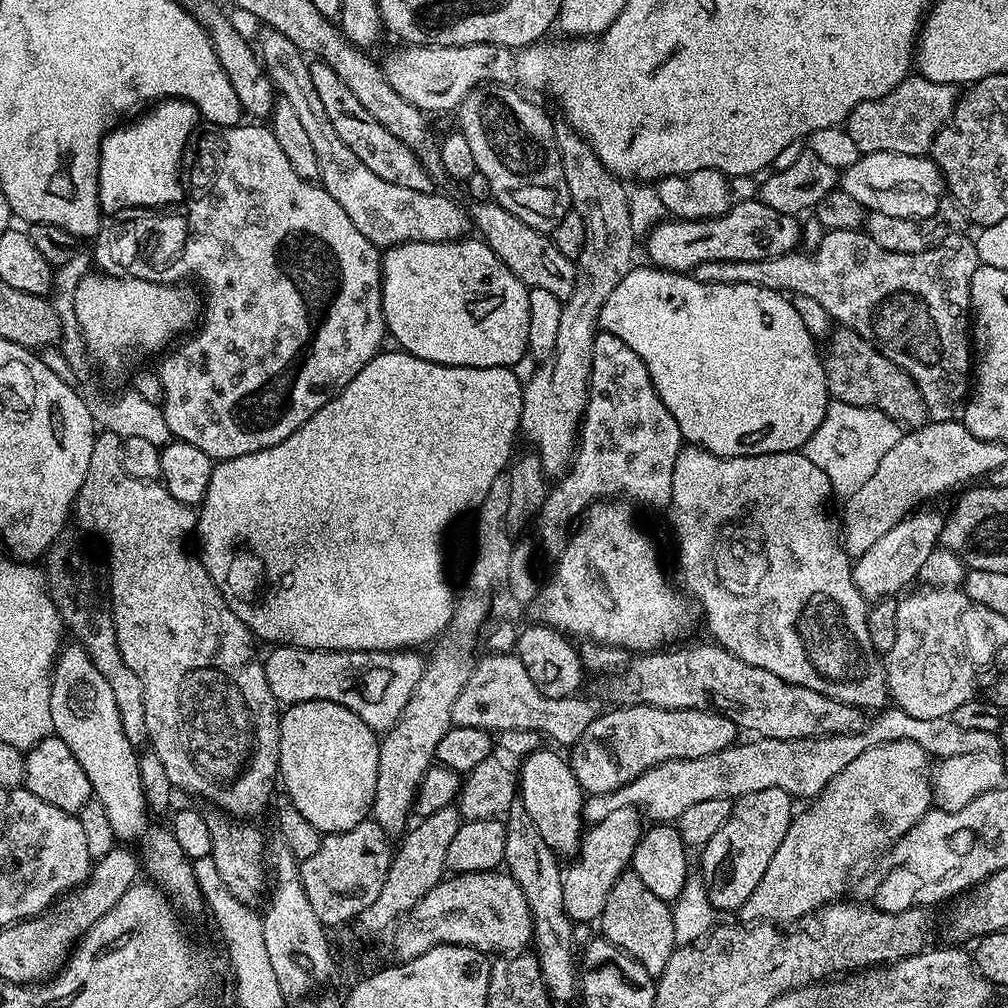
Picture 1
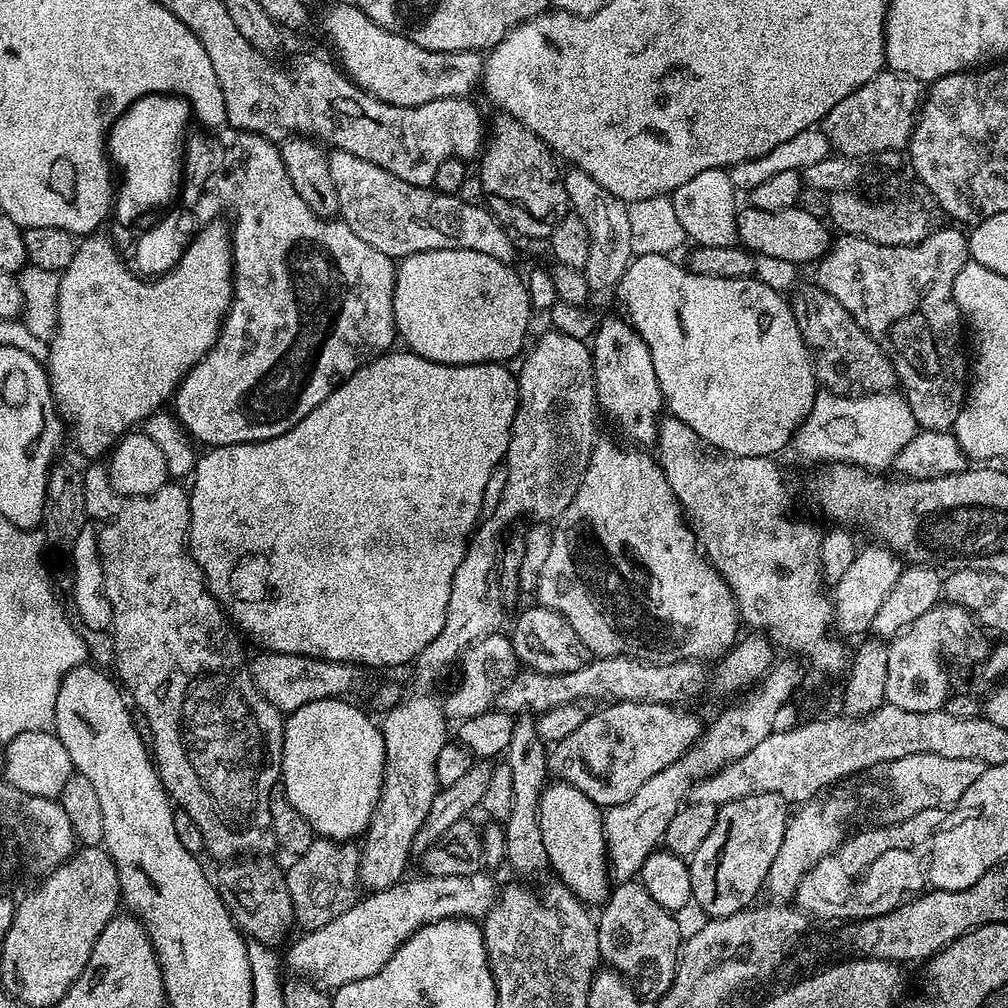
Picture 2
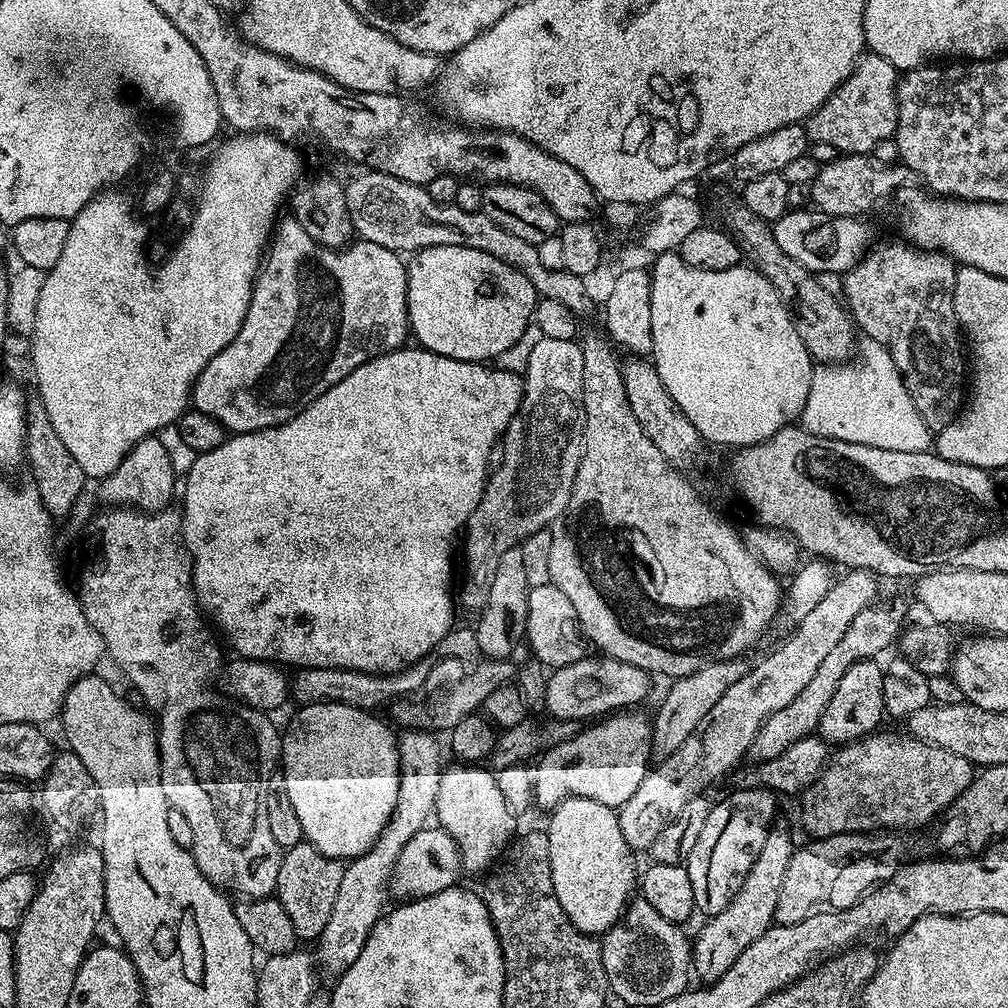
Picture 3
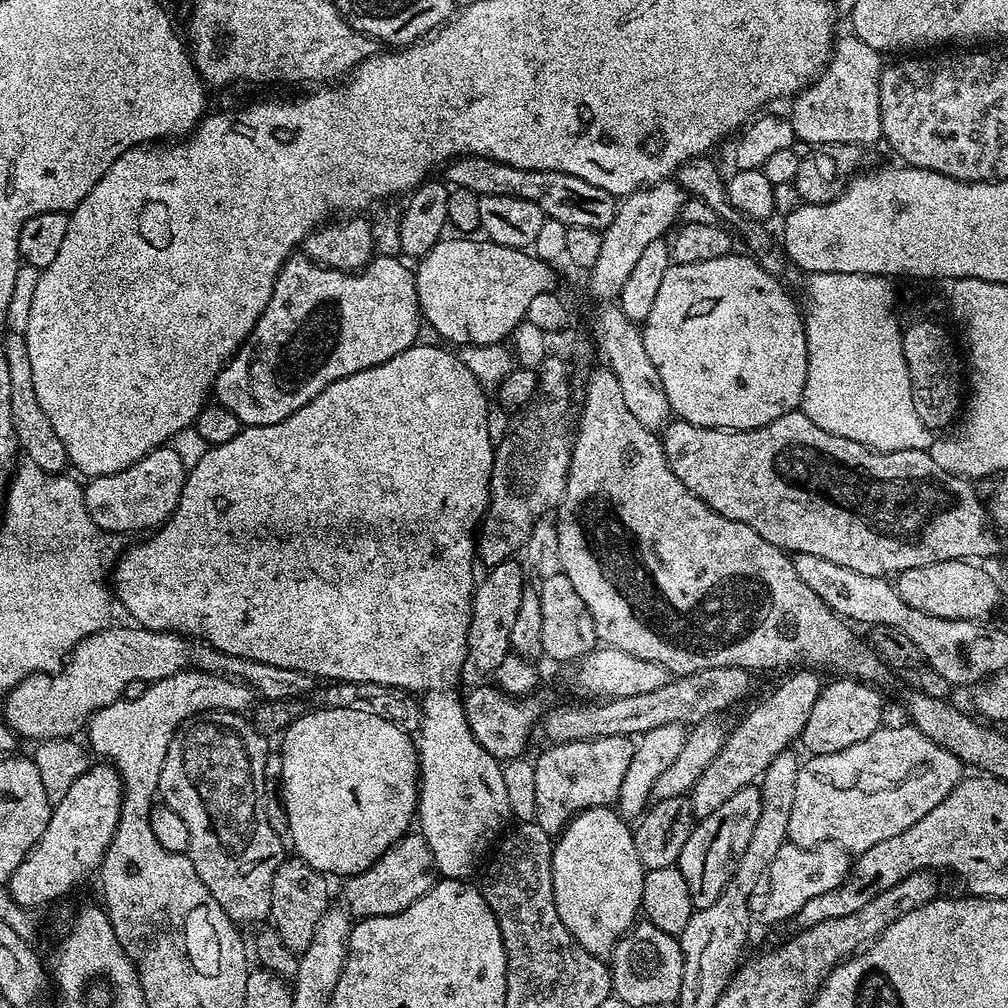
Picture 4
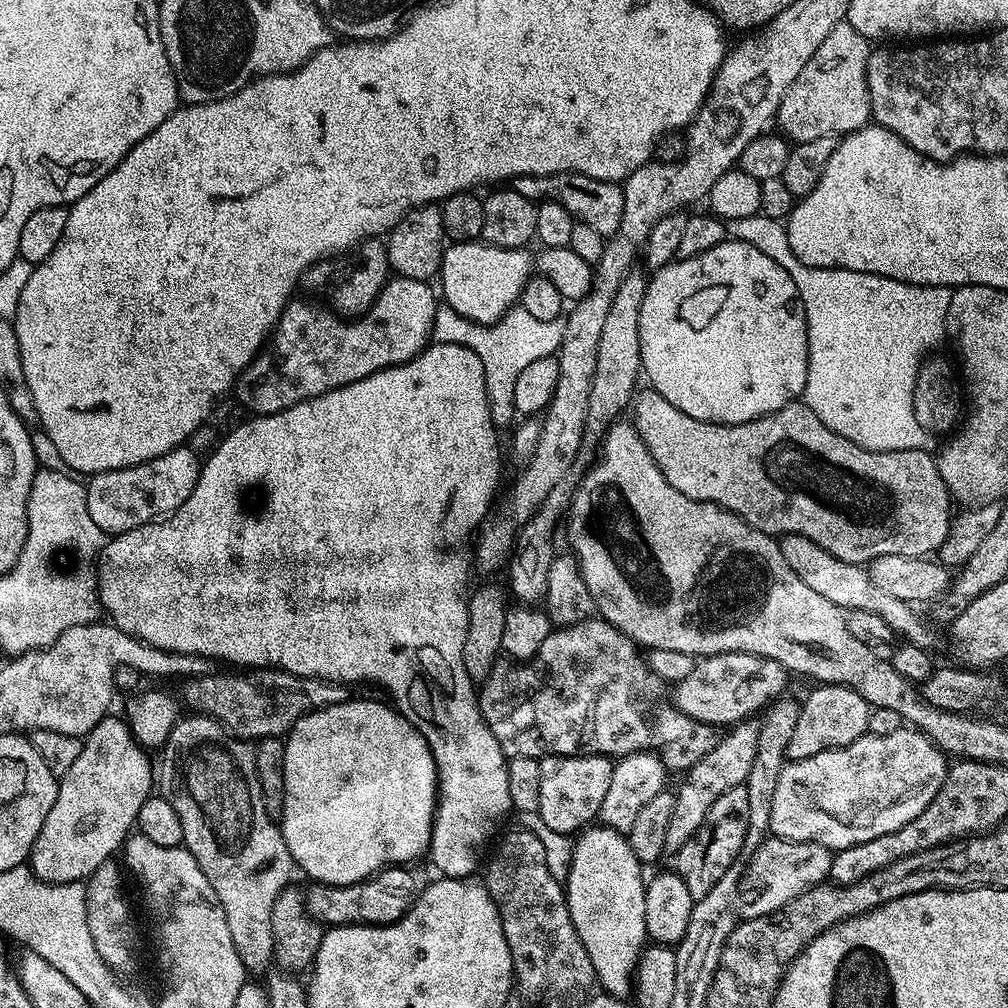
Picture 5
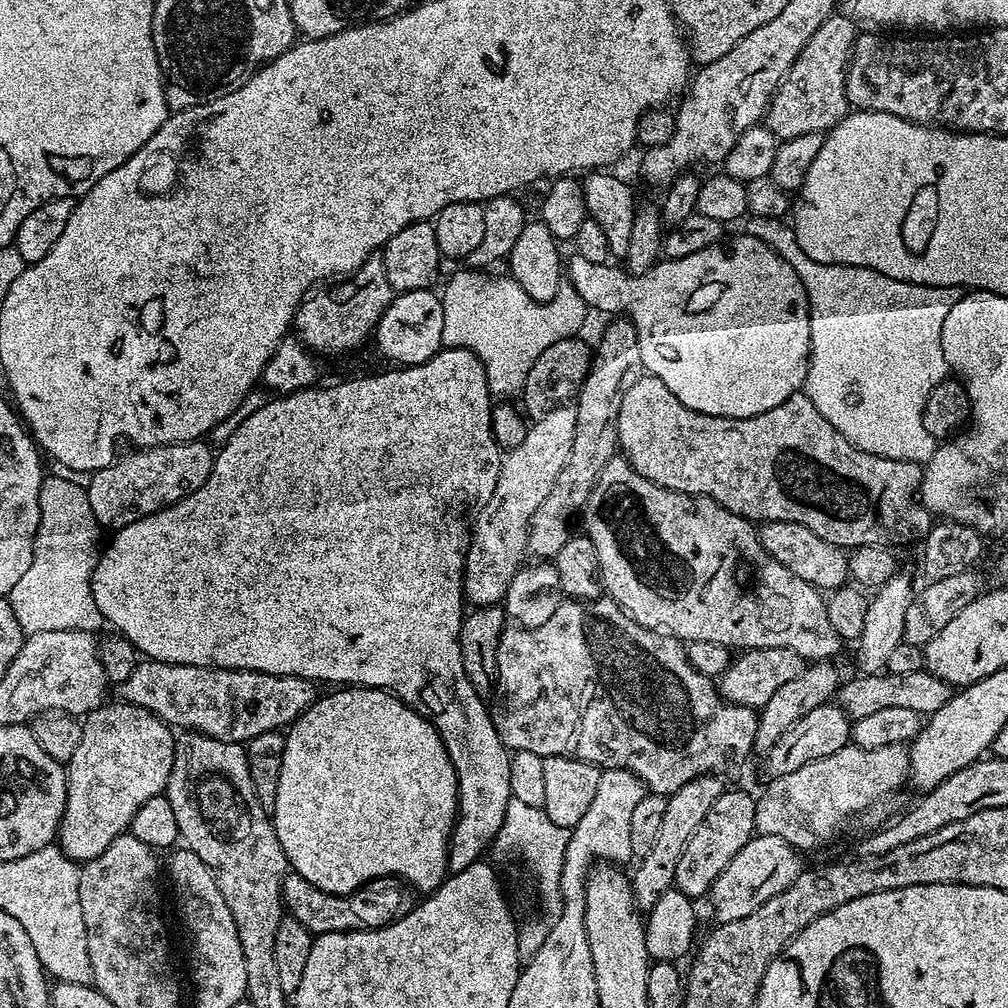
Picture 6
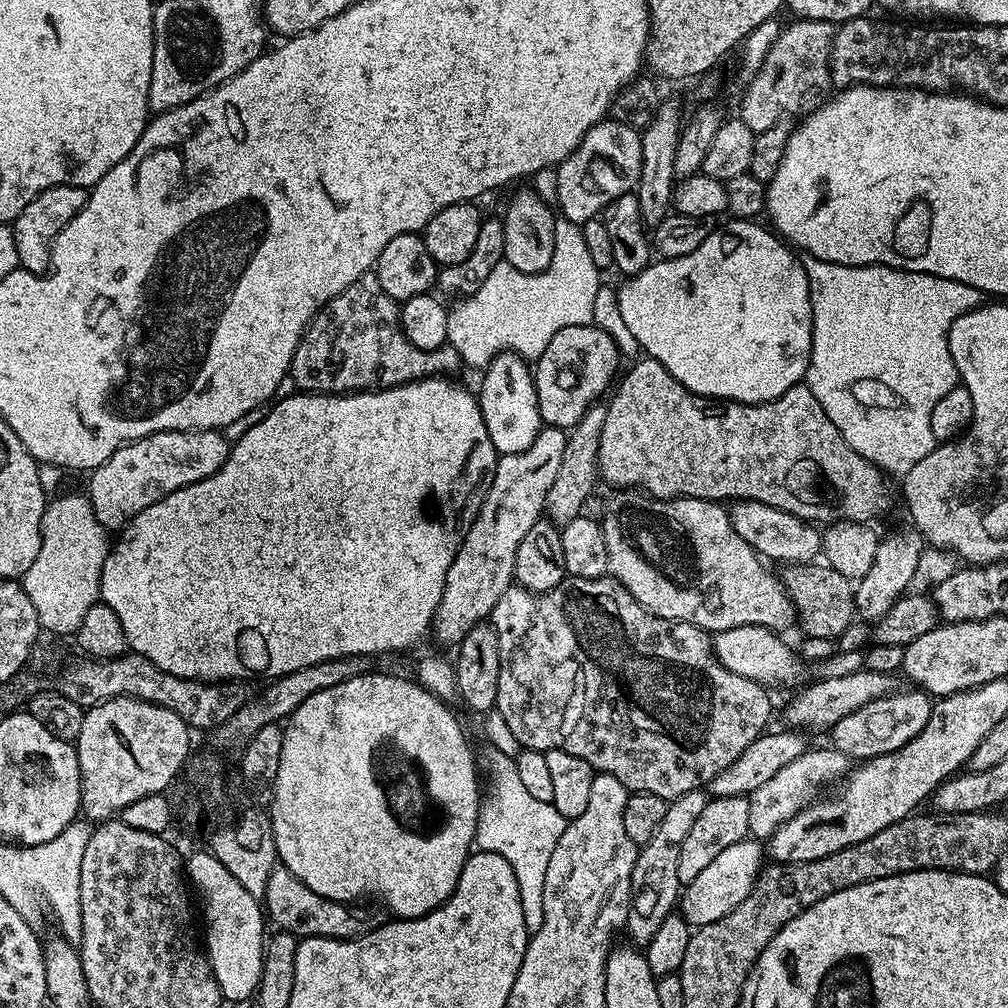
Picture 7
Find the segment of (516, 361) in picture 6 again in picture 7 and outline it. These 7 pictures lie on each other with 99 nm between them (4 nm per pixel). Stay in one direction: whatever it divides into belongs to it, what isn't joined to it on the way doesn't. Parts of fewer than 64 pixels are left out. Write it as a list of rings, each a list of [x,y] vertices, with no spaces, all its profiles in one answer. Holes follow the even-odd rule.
[[[563,218],[555,221],[552,230],[552,257],[550,266],[544,272],[522,274],[522,270],[514,270],[507,262],[501,262],[490,270],[490,278],[482,282],[475,294],[461,299],[460,304],[448,314],[448,344],[458,350],[461,361],[477,370],[483,370],[492,363],[499,352],[517,352],[529,362],[540,359],[546,350],[550,338],[558,334],[558,330],[566,330],[566,326],[582,326],[591,324],[597,318],[596,299],[600,296],[600,276],[602,270],[594,266],[594,257],[586,247],[584,229],[572,220]]]

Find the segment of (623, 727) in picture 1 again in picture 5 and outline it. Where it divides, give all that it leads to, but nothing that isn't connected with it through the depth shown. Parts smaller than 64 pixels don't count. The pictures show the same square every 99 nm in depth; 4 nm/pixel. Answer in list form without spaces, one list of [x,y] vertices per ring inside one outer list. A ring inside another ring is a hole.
[[[546,756],[540,760],[540,769],[542,775],[540,776],[539,797],[538,797],[538,815],[541,822],[543,822],[550,830],[555,832],[566,832],[569,834],[579,833],[581,830],[589,827],[599,817],[600,806],[602,798],[606,796],[606,789],[610,786],[610,774],[612,773],[613,761],[606,756]]]

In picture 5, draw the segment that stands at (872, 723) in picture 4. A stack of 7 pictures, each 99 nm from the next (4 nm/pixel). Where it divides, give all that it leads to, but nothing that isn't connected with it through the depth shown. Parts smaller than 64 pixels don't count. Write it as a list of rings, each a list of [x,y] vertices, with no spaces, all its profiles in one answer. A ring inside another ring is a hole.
[[[820,684],[800,704],[798,722],[795,723],[794,734],[790,737],[787,750],[789,761],[802,758],[814,758],[814,754],[822,754],[826,750],[845,748],[868,732],[868,723],[872,713],[872,705],[854,690],[841,684]]]

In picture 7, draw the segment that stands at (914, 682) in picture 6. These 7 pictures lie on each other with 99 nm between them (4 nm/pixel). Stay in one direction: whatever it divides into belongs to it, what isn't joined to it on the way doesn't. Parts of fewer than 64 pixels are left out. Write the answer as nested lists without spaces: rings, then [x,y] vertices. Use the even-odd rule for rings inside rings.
[[[861,670],[856,673],[843,675],[840,678],[813,679],[792,701],[788,704],[788,720],[793,729],[809,730],[808,728],[824,728],[836,724],[846,714],[854,714],[866,702],[874,702],[878,698],[886,698],[890,694],[901,691],[901,677],[896,674],[878,674]]]

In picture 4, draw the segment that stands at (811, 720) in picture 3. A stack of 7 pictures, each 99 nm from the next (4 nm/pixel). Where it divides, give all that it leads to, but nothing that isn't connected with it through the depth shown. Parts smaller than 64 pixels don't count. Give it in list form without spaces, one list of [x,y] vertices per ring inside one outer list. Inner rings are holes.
[[[802,668],[793,671],[765,700],[760,700],[740,721],[736,729],[729,731],[724,738],[722,750],[702,770],[702,778],[694,782],[690,799],[692,801],[693,817],[703,818],[714,814],[726,798],[738,794],[742,786],[756,784],[761,779],[764,771],[770,766],[772,760],[778,757],[782,751],[791,749],[797,743],[805,728],[810,710],[822,687],[821,676],[815,669]],[[796,672],[796,673],[795,673]]]

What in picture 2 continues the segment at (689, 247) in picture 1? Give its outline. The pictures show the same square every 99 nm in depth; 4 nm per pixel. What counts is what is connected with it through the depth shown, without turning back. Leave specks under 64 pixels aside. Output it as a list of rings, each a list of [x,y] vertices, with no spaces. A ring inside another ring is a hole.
[[[799,206],[777,212],[745,207],[737,218],[737,234],[739,243],[756,256],[770,254],[770,258],[786,258],[786,262],[794,262],[798,266],[819,261],[834,243],[829,225],[819,216],[806,214],[806,210]]]

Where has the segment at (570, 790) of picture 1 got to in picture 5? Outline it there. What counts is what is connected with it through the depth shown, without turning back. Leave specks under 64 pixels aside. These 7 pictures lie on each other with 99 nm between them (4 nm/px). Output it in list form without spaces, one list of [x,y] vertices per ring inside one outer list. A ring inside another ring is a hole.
[[[589,826],[575,837],[568,879],[562,884],[572,925],[590,958],[590,966],[594,966],[596,984],[617,998],[633,991],[636,963],[648,940],[643,871],[625,833]]]

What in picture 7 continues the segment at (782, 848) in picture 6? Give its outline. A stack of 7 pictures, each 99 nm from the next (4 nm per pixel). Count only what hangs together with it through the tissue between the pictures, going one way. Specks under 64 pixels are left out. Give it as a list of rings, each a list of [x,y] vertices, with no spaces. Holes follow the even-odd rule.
[[[745,838],[734,842],[734,846],[722,850],[722,854],[718,854],[718,858],[714,858],[714,862],[710,862],[710,866],[706,866],[702,874],[694,878],[694,882],[683,885],[678,901],[679,915],[683,916],[693,929],[706,926],[710,922],[718,922],[718,918],[726,918],[726,914],[730,914],[730,910],[734,910],[734,906],[741,904],[750,894],[765,860],[766,852],[761,841]]]

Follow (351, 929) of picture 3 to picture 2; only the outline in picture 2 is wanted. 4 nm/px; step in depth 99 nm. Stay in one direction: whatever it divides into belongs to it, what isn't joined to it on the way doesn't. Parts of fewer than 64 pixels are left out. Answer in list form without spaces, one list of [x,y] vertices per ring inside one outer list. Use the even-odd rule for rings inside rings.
[[[416,692],[413,696],[405,695],[401,699],[399,704],[393,706],[393,708],[387,709],[383,713],[384,720],[380,724],[380,733],[384,735],[384,781],[380,787],[380,801],[376,804],[376,809],[374,814],[370,818],[368,823],[367,832],[363,833],[362,847],[360,848],[360,882],[365,889],[368,890],[379,890],[382,888],[389,888],[395,884],[399,884],[401,880],[405,879],[406,873],[404,872],[408,868],[408,859],[414,856],[414,849],[412,843],[414,838],[418,834],[418,826],[422,826],[422,822],[426,822],[426,814],[430,814],[430,802],[434,802],[438,791],[438,785],[436,783],[436,767],[438,766],[438,754],[442,750],[444,744],[449,743],[450,740],[450,728],[448,732],[448,727],[450,727],[449,721],[446,719],[444,710],[439,699],[435,700],[428,692]]]

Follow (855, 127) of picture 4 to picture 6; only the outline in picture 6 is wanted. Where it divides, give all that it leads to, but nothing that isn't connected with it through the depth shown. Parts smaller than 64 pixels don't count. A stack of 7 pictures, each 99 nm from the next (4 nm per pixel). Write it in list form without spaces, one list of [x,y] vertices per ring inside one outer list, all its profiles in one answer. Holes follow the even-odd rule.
[[[840,15],[828,16],[826,22],[822,22],[814,34],[810,34],[810,40],[806,46],[802,46],[784,81],[776,87],[762,124],[776,135],[777,141],[811,132],[827,133],[829,128],[848,115],[850,105],[846,98],[846,74],[858,35],[858,24],[851,15]]]

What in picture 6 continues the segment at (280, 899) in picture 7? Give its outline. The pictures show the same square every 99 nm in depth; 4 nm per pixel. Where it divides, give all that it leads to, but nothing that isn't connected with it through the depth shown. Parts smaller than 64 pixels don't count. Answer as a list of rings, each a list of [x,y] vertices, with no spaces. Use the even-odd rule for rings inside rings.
[[[289,871],[282,882],[280,898],[283,911],[287,915],[302,922],[308,932],[321,936],[331,932],[365,932],[371,928],[384,928],[387,924],[393,924],[418,903],[417,897],[411,891],[404,891],[408,890],[395,876],[383,876],[371,880],[363,888],[347,896],[339,896],[326,890],[318,890],[318,886],[306,882],[302,874]]]

